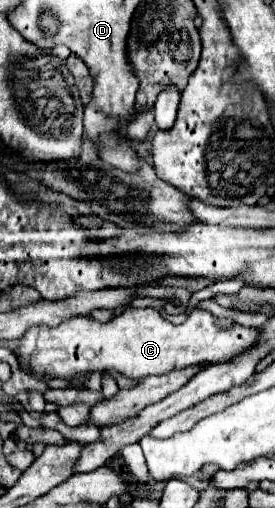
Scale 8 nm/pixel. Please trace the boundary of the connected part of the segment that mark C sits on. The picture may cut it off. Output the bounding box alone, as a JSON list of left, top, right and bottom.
[18,308,258,380]

